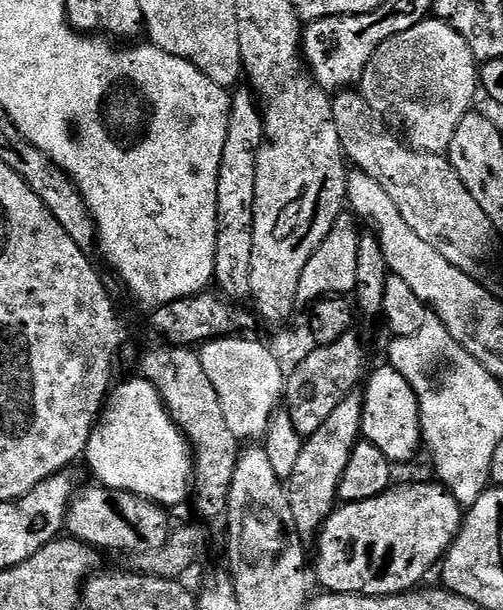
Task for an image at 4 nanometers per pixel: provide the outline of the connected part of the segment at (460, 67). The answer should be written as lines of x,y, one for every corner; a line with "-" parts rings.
430,16
415,24
415,28
407,28
407,32
399,32
399,36
391,36
391,40
379,44
363,72
359,90
372,110
382,116
394,114
397,117
404,141
414,150
422,154
445,154
451,144
451,136
455,136
461,121
474,109
473,101
477,94
479,98
479,60
455,28
436,16

